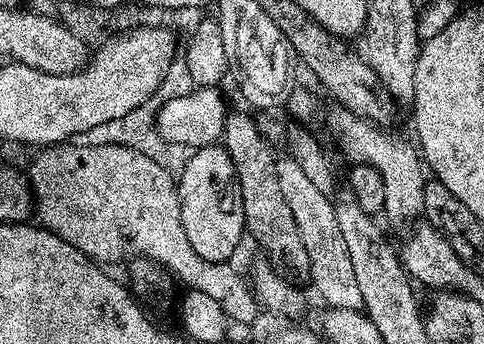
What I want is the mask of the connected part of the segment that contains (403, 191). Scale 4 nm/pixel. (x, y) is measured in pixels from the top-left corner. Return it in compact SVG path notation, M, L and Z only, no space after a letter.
M347 109L337 111L329 122L332 134L339 142L342 154L352 165L363 164L373 167L384 179L384 215L395 222L403 222L422 213L424 206L424 186L427 172L418 149L411 143L399 142L391 138L382 127L355 115Z

